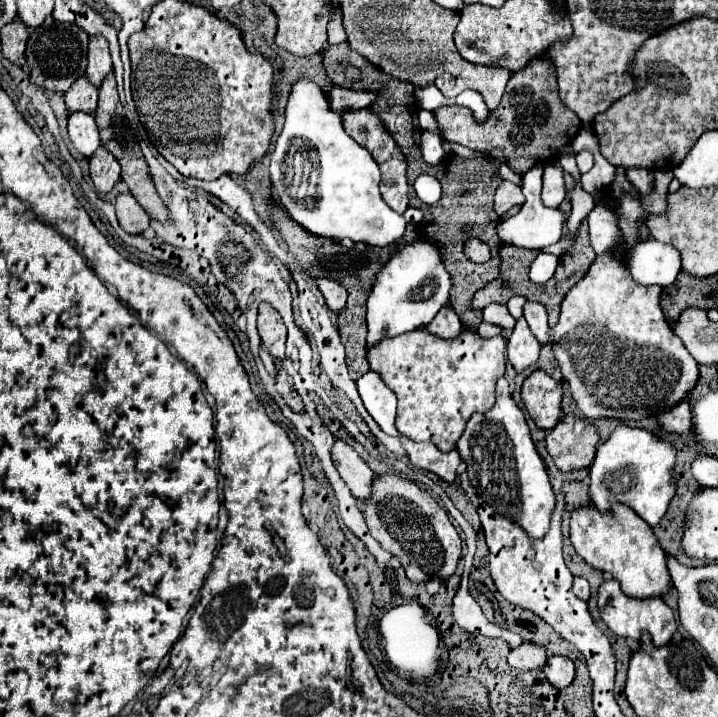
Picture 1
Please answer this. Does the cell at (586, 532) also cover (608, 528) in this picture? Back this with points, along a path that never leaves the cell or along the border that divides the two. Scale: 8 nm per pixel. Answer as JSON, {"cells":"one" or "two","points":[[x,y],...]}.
{"cells":"one","points":[[597,535]]}

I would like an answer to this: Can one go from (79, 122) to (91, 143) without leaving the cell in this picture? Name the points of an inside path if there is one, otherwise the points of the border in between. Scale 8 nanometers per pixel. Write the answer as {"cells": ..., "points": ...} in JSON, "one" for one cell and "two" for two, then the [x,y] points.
{"cells":"one","points":[[84,134]]}

